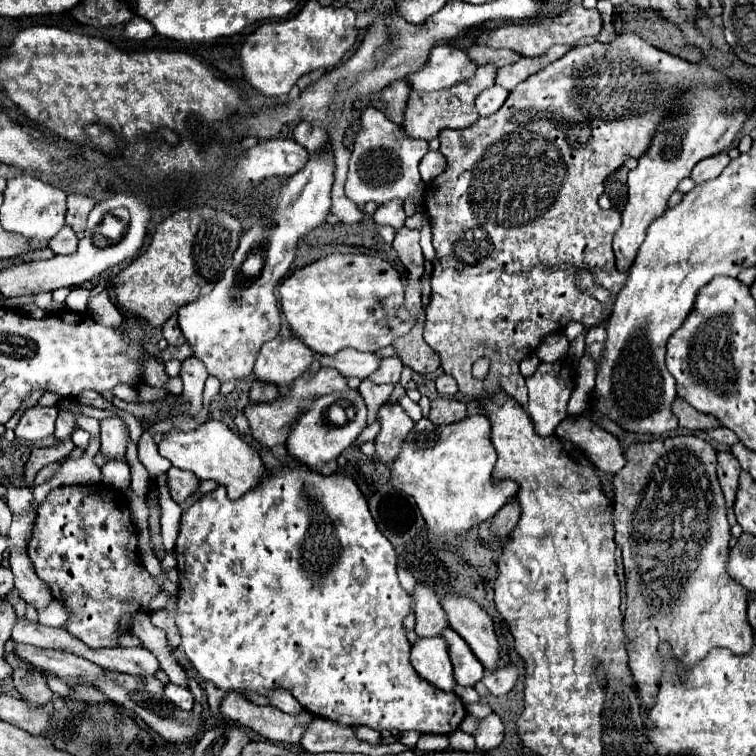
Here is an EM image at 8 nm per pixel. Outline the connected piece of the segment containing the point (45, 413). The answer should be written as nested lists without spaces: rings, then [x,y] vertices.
[[[34,406],[34,408],[28,408],[18,426],[14,428],[16,432],[16,438],[22,438],[22,440],[42,440],[50,434],[54,434],[54,420],[58,416],[58,408],[56,406]]]

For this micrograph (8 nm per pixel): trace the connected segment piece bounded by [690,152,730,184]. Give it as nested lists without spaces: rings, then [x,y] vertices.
[[[720,152],[720,154],[716,154],[716,156],[710,156],[710,158],[706,158],[706,160],[700,160],[700,162],[694,166],[690,178],[692,178],[696,184],[702,184],[702,182],[706,182],[706,180],[712,180],[712,178],[720,176],[720,172],[728,166],[728,162],[730,162],[730,156],[728,156],[726,152]]]

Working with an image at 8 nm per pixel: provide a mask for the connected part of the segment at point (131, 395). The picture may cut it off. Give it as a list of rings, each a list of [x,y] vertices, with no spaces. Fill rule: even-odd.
[[[126,384],[116,386],[116,388],[114,388],[114,396],[116,396],[116,398],[120,398],[120,400],[124,400],[124,402],[128,402],[128,404],[138,402],[138,392],[136,392],[134,388],[126,386]]]

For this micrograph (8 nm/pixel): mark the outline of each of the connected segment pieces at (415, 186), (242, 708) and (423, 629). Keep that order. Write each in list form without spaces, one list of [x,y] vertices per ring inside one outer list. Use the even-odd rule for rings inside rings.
[[[366,108],[360,118],[360,130],[354,136],[354,150],[350,158],[350,170],[346,180],[346,196],[362,206],[366,202],[384,204],[390,200],[390,196],[406,200],[408,196],[422,198],[420,196],[420,174],[418,164],[428,152],[428,142],[410,138],[404,128],[398,128],[382,112],[376,108]]]
[[[230,692],[222,700],[222,714],[240,726],[248,726],[274,742],[298,744],[314,716],[306,710],[288,716],[272,706],[256,706],[240,692]]]
[[[418,584],[412,594],[412,612],[416,614],[416,634],[418,636],[442,636],[442,632],[450,626],[446,612],[442,610],[436,594]]]

